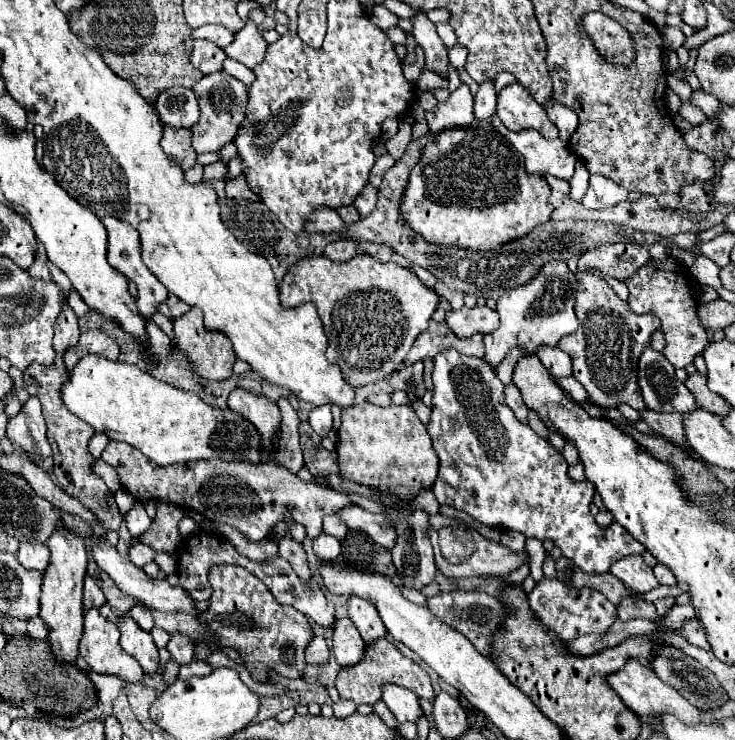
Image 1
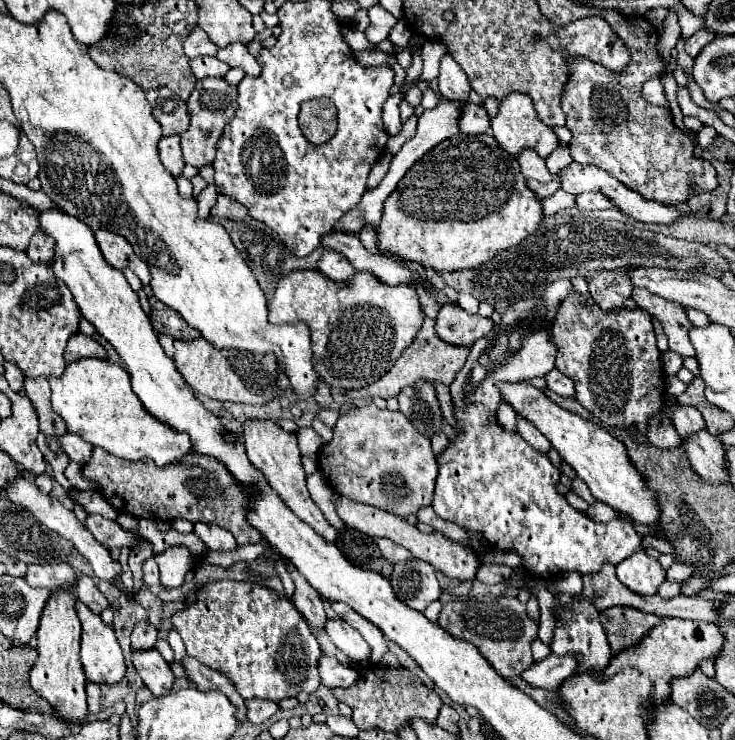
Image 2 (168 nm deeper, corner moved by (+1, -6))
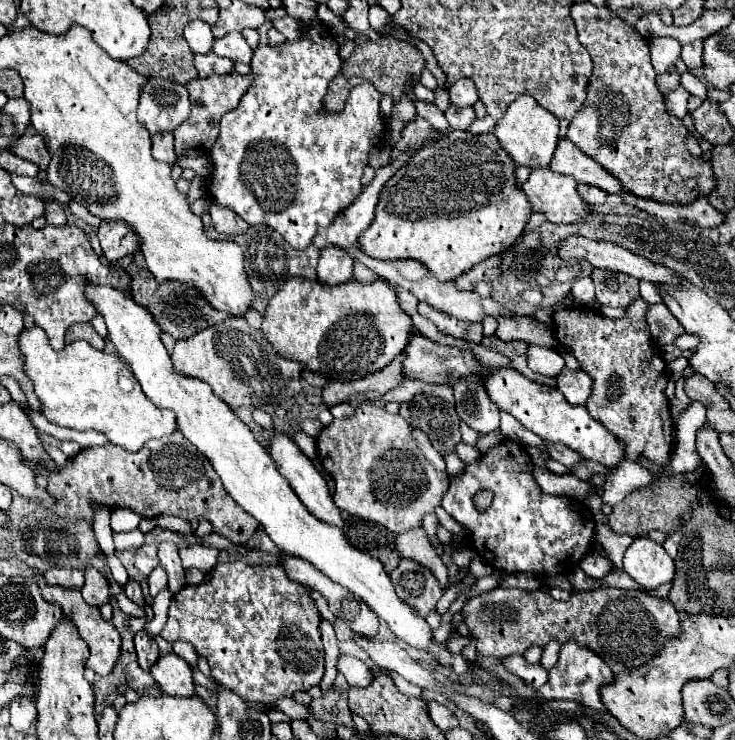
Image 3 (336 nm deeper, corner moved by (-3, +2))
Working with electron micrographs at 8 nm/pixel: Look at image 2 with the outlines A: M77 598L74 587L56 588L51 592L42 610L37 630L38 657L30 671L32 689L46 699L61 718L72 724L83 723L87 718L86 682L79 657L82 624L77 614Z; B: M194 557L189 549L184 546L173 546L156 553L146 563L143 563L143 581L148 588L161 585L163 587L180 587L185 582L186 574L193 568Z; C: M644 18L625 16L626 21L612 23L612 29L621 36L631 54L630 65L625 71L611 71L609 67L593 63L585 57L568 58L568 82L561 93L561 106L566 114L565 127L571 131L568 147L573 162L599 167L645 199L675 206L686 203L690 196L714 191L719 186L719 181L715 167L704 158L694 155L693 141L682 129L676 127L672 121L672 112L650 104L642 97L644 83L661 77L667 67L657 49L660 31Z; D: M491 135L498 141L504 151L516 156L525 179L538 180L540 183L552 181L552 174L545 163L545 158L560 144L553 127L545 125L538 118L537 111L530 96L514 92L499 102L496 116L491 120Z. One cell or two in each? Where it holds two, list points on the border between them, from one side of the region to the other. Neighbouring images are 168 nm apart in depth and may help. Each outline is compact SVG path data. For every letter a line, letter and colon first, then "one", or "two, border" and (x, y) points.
A: one
B: two, border (153, 556), (159, 570), (159, 580), (161, 583)
C: one
D: two, border (516, 156), (524, 148), (530, 147), (539, 156), (544, 158)

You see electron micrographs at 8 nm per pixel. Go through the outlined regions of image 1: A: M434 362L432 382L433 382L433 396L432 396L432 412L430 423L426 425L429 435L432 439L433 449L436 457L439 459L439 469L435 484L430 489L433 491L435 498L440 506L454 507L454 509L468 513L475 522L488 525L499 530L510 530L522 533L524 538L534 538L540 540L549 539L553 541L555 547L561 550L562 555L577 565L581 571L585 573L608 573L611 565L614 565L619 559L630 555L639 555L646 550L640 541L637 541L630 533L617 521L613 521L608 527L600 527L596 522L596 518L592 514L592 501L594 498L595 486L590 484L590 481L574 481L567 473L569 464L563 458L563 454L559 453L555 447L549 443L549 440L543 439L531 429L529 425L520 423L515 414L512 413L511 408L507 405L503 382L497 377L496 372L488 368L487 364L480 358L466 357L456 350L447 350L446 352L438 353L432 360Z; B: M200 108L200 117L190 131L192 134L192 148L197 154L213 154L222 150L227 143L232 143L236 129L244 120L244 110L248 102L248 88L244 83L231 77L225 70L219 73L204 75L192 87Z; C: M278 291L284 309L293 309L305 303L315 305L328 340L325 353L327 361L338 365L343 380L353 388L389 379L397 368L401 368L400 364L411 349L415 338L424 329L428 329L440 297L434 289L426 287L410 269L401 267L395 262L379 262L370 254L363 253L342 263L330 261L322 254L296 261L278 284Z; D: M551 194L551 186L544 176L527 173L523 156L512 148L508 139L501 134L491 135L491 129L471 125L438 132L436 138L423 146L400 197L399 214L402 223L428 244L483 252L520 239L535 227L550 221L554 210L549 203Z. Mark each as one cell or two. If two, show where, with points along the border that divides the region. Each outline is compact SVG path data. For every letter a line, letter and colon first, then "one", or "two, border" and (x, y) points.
A: one
B: one
C: one
D: one

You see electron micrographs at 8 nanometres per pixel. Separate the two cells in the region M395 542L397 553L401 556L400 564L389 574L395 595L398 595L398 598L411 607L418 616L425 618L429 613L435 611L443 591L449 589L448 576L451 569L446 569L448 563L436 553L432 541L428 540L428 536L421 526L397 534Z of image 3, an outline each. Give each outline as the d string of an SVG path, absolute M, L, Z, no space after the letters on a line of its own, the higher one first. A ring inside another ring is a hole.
M421 526L420 528L397 534L395 542L397 553L401 558L410 558L421 563L436 577L443 591L449 589L450 581L448 581L448 576L451 569L446 569L448 563L441 558L441 555L436 553L432 541L428 540L428 536L426 536Z
M401 558L400 564L389 574L395 595L420 617L435 611L443 590L428 568L410 558Z

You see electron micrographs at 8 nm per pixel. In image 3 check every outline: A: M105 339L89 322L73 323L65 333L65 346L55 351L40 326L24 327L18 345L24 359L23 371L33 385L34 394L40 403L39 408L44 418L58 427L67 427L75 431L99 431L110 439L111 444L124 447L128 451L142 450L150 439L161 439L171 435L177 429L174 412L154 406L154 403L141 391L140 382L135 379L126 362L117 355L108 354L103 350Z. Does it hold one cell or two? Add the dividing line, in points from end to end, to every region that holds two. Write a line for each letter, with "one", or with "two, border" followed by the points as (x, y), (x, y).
A: two, border (65, 344), (82, 339), (95, 348), (102, 350)

